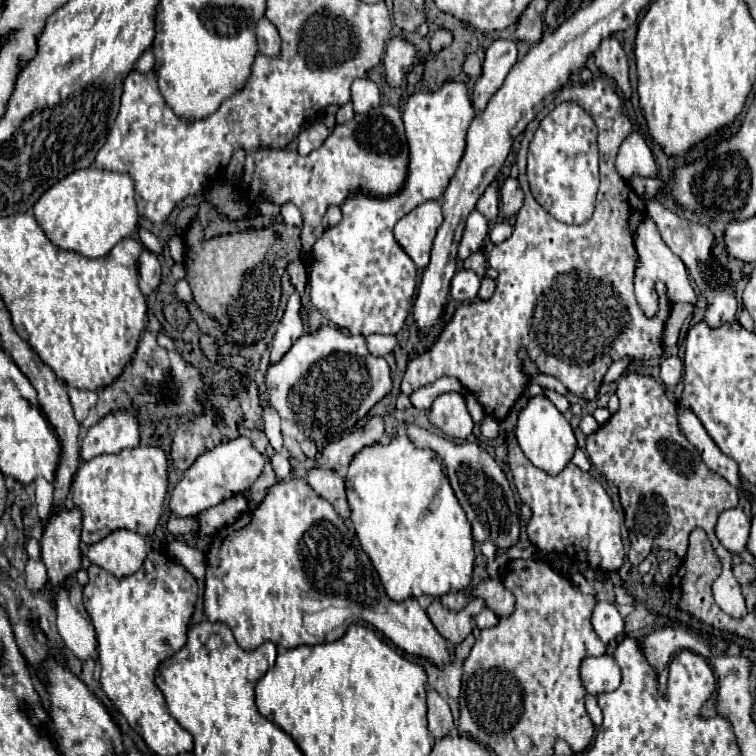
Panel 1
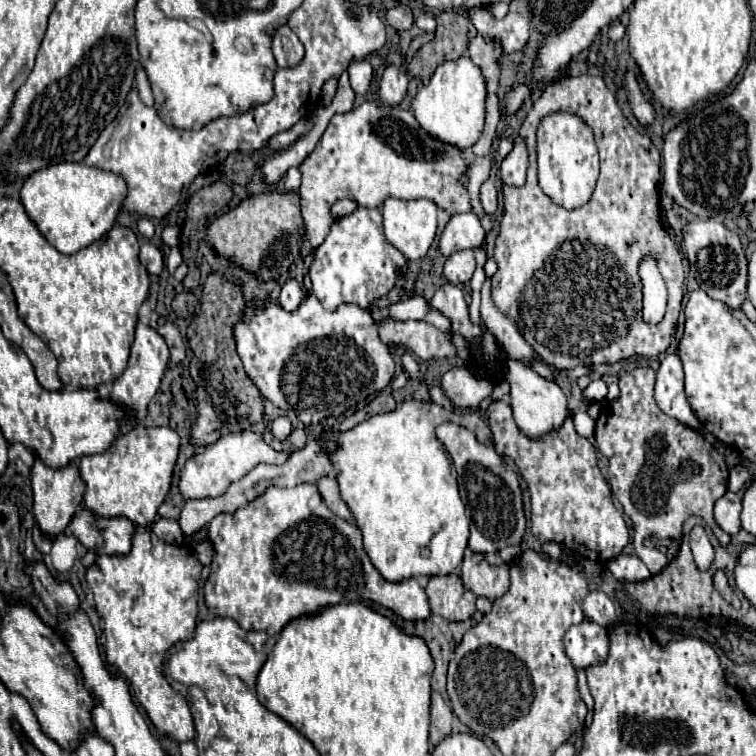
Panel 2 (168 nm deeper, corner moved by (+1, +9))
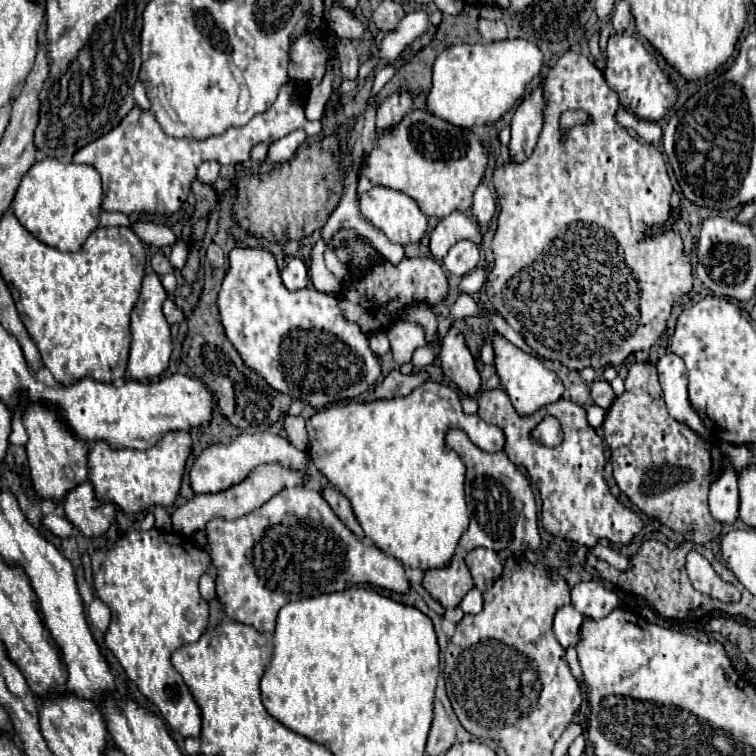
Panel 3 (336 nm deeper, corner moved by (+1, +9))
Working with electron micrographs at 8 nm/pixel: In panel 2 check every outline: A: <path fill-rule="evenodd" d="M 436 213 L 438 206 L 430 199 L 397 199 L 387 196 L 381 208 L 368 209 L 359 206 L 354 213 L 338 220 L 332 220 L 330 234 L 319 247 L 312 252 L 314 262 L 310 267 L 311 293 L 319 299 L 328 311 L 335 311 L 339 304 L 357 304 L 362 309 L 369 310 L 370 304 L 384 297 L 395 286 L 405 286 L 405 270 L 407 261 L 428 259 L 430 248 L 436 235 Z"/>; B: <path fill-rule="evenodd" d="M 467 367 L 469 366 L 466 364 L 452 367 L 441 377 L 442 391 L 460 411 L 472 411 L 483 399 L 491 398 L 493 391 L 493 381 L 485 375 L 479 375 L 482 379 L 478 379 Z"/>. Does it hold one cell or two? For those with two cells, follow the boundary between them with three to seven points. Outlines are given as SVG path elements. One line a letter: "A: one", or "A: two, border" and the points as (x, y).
A: two, border (380, 209), (385, 238), (407, 260)
B: one

